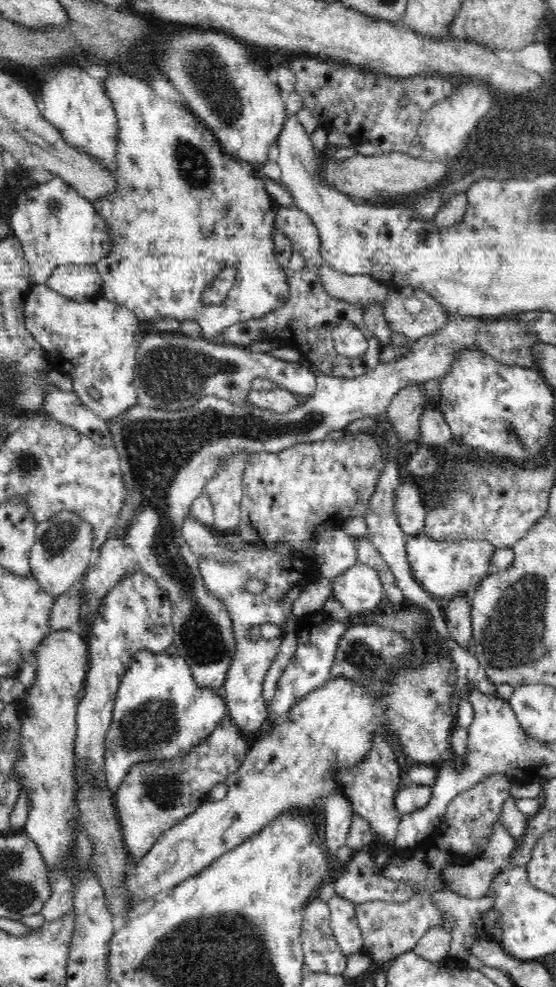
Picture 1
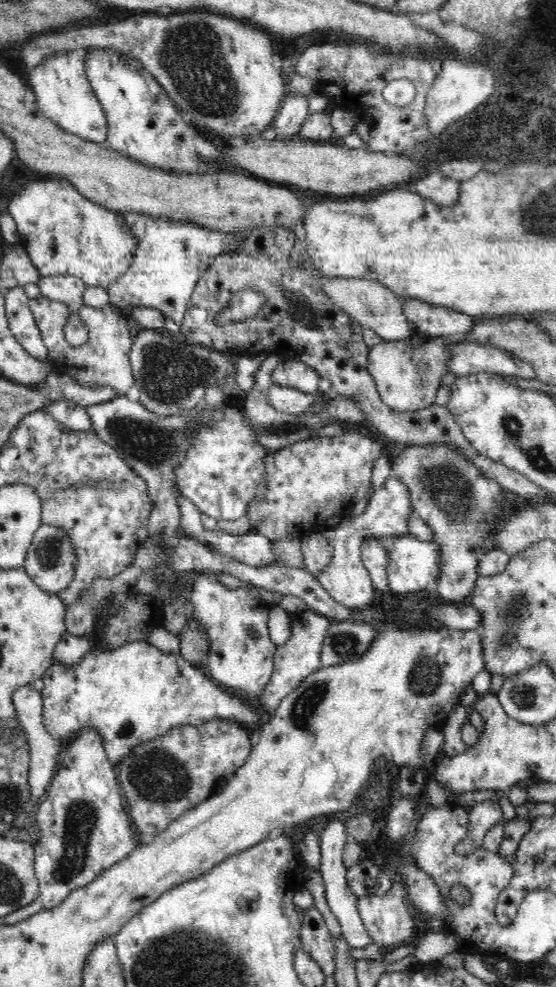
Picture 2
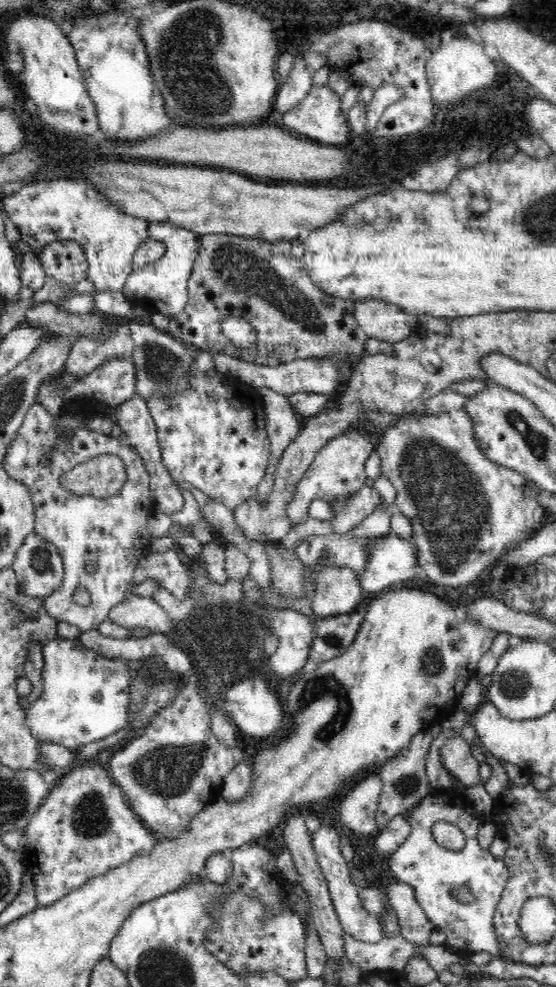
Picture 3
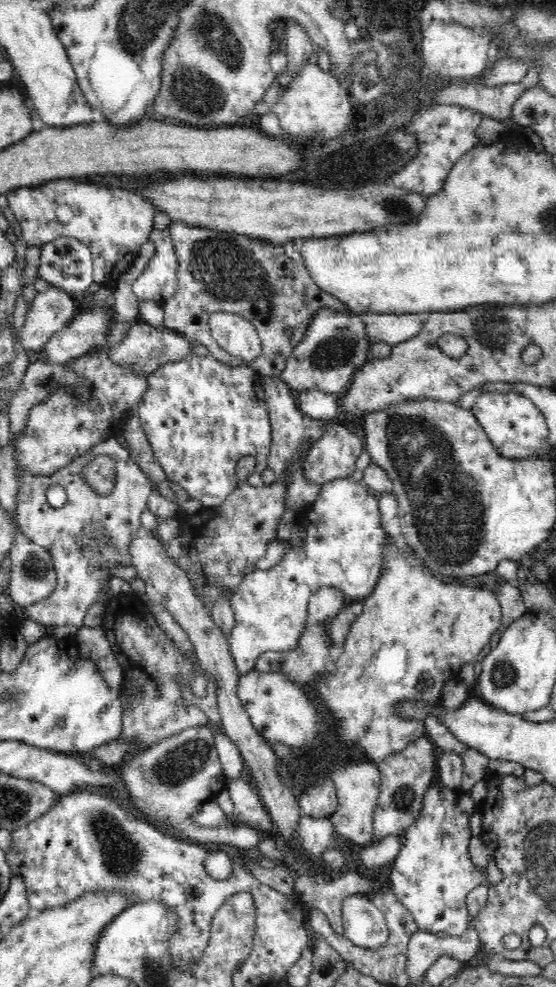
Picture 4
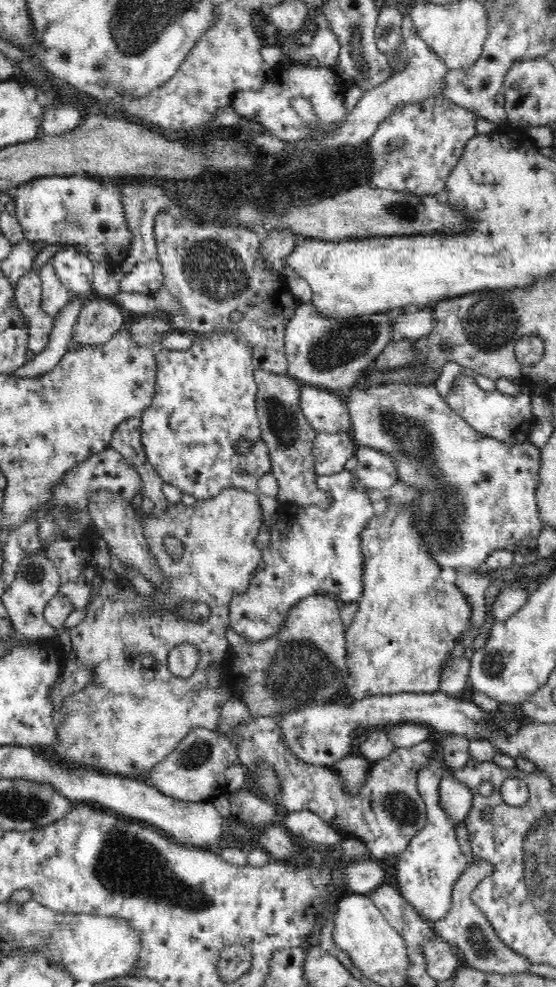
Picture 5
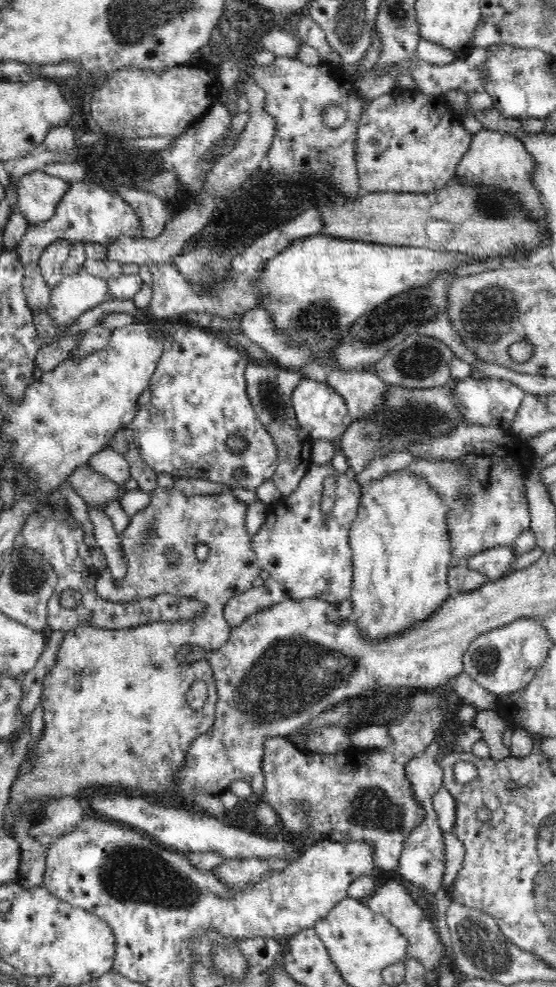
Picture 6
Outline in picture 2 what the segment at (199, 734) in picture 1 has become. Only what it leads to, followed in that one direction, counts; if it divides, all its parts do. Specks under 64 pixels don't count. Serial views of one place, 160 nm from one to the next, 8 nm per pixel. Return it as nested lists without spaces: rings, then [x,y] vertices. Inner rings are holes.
[[[136,641],[113,651],[95,648],[78,666],[52,664],[43,675],[43,723],[46,730],[64,743],[86,726],[100,733],[112,764],[119,763],[138,745],[160,737],[177,726],[200,723],[218,717],[242,727],[265,722],[263,710],[216,686],[182,655],[164,653],[147,641]]]

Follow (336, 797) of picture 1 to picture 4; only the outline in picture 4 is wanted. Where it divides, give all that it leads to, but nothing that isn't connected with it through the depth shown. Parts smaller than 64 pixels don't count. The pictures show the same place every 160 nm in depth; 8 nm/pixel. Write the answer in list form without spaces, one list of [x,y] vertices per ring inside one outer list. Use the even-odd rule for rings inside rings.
[[[300,815],[298,828],[295,830],[295,839],[319,863],[322,862],[322,853],[330,848],[334,841],[335,828],[329,817],[313,819]],[[365,894],[346,896],[342,902],[343,936],[354,945],[376,950],[389,938],[386,917]]]

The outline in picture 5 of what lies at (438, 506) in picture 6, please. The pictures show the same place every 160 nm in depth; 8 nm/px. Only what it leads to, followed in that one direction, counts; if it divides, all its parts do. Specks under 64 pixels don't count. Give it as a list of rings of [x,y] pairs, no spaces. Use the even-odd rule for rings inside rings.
[[[392,503],[381,516],[370,518],[362,532],[364,558],[364,592],[358,601],[358,611],[346,629],[346,651],[351,676],[342,692],[353,701],[364,697],[391,695],[392,693],[433,693],[439,690],[445,660],[452,655],[456,638],[461,636],[464,647],[472,648],[479,628],[470,628],[472,609],[466,595],[454,583],[440,578],[441,569],[430,555],[422,535],[414,527],[412,506]]]

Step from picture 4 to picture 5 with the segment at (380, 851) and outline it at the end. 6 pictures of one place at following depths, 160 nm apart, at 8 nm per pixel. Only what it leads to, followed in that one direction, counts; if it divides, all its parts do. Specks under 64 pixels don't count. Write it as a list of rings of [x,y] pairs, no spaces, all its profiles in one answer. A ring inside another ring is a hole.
[[[365,856],[346,866],[346,886],[353,893],[366,895],[384,883],[384,874],[380,860]]]

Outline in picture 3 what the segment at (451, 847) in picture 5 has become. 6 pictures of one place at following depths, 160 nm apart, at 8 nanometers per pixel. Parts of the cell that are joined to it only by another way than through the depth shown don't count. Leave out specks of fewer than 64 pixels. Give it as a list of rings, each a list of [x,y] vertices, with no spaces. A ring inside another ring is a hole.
[[[453,787],[436,790],[419,802],[415,810],[408,814],[408,819],[410,834],[389,859],[390,870],[398,882],[414,889],[416,902],[430,919],[433,928],[446,934],[445,944],[466,955],[485,952],[501,956],[493,918],[510,874],[502,859],[496,859],[489,850],[479,845],[477,832],[482,817],[475,811],[472,799]],[[438,821],[455,824],[464,832],[466,844],[460,850],[448,850],[437,844],[432,827]],[[460,886],[468,886],[468,890],[474,894],[472,904],[464,904],[456,898],[456,888]]]

